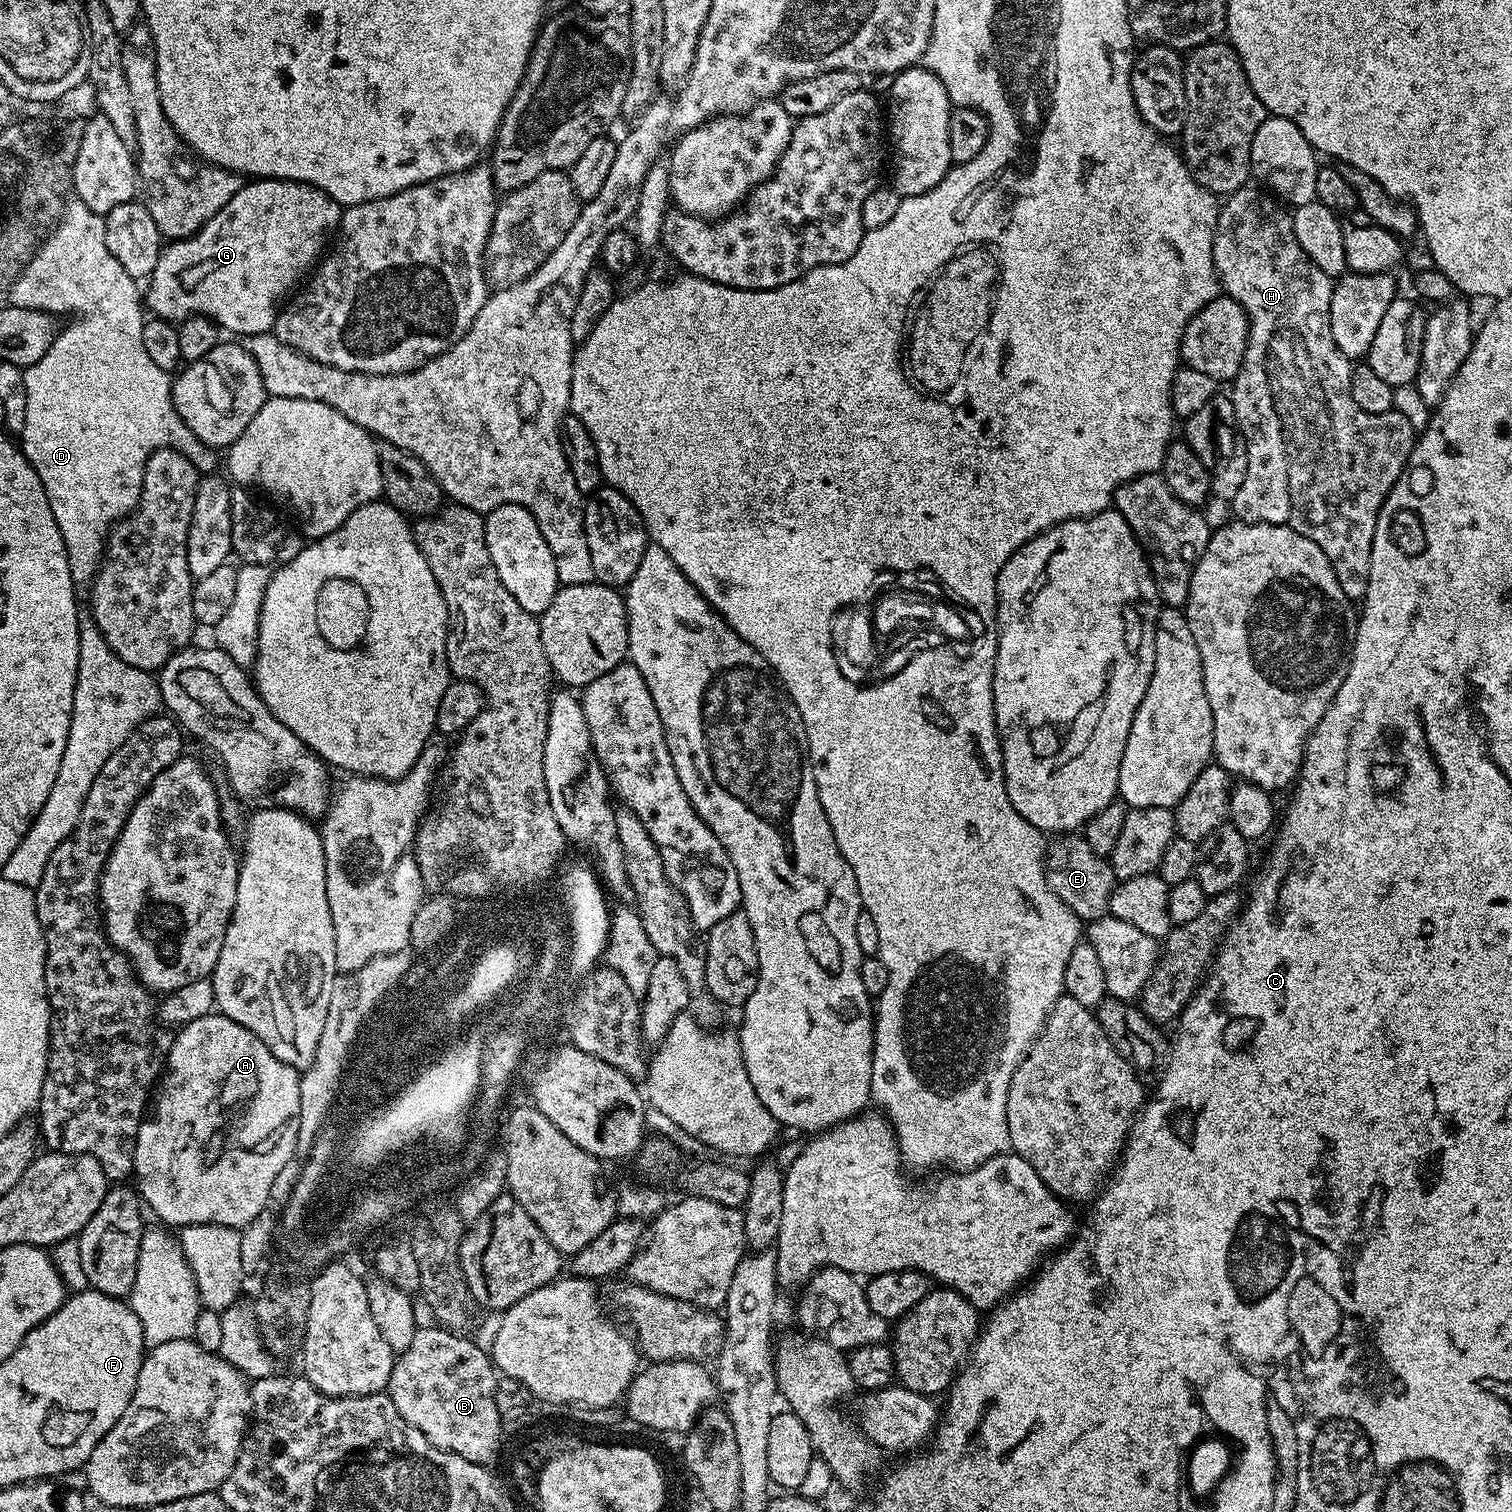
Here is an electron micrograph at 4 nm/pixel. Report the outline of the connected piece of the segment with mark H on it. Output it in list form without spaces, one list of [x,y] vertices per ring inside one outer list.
[[[1242,187],[1223,201],[1216,217],[1212,238],[1212,257],[1216,274],[1220,277],[1220,287],[1227,296],[1234,298],[1234,302],[1238,302],[1242,306],[1242,310],[1246,310],[1249,318],[1246,354],[1242,358],[1242,366],[1238,370],[1236,379],[1230,384],[1232,405],[1236,411],[1236,427],[1242,437],[1243,447],[1248,453],[1246,482],[1242,482],[1242,490],[1238,490],[1238,494],[1234,494],[1234,498],[1230,502],[1233,512],[1231,515],[1237,520],[1246,521],[1247,524],[1286,524],[1290,528],[1297,528],[1299,532],[1304,536],[1309,536],[1314,542],[1318,542],[1322,554],[1326,554],[1326,558],[1342,586],[1342,594],[1346,594],[1346,598],[1350,601],[1360,602],[1364,599],[1370,578],[1370,550],[1374,542],[1376,519],[1380,513],[1382,502],[1390,494],[1394,482],[1398,482],[1402,470],[1408,464],[1414,443],[1414,433],[1410,422],[1402,414],[1398,414],[1394,410],[1381,416],[1366,414],[1366,410],[1358,410],[1354,398],[1350,398],[1350,378],[1354,364],[1353,361],[1345,358],[1342,350],[1338,350],[1338,346],[1334,346],[1334,334],[1330,334],[1330,322],[1328,321],[1333,281],[1326,274],[1322,274],[1322,270],[1313,266],[1306,258],[1302,246],[1298,246],[1298,238],[1294,236],[1289,209],[1277,203],[1267,191],[1261,190],[1259,187],[1256,187],[1257,189],[1252,187]]]

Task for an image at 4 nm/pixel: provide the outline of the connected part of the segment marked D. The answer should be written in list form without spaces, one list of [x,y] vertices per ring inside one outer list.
[[[75,198],[69,199],[64,208],[64,213],[55,224],[54,229],[43,239],[40,247],[32,256],[32,261],[25,266],[24,272],[14,282],[11,303],[17,308],[33,308],[43,312],[61,314],[60,312],[84,312],[77,318],[73,324],[68,324],[59,329],[56,333],[56,340],[35,361],[37,364],[27,365],[24,368],[24,385],[26,386],[26,426],[18,433],[18,443],[24,449],[24,456],[34,466],[38,478],[42,482],[42,490],[46,490],[46,498],[50,502],[50,511],[54,514],[54,522],[58,522],[58,530],[62,530],[62,542],[66,546],[66,554],[70,562],[70,574],[72,581],[78,586],[91,585],[96,569],[100,567],[100,561],[103,557],[106,547],[106,537],[112,531],[113,524],[118,520],[131,514],[140,501],[142,494],[142,482],[144,481],[144,467],[150,458],[152,452],[160,448],[173,448],[178,450],[182,455],[195,460],[197,465],[212,470],[216,464],[217,453],[199,440],[187,426],[186,422],[178,414],[175,404],[172,401],[172,383],[173,377],[169,373],[159,368],[152,359],[150,354],[146,354],[146,349],[142,343],[142,326],[146,319],[145,309],[142,307],[142,288],[138,285],[137,277],[126,274],[122,270],[122,265],[118,263],[118,258],[110,254],[106,246],[106,226],[104,217],[99,216],[90,206],[83,204],[81,200]]]

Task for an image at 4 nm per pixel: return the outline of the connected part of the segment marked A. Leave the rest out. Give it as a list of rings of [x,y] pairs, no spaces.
[[[213,1014],[183,1025],[173,1035],[158,1091],[136,1135],[134,1176],[140,1179],[138,1192],[143,1203],[168,1226],[221,1224],[243,1230],[254,1222],[269,1207],[269,1196],[282,1166],[297,1155],[297,1083],[297,1069],[274,1058],[263,1039],[238,1022]]]

